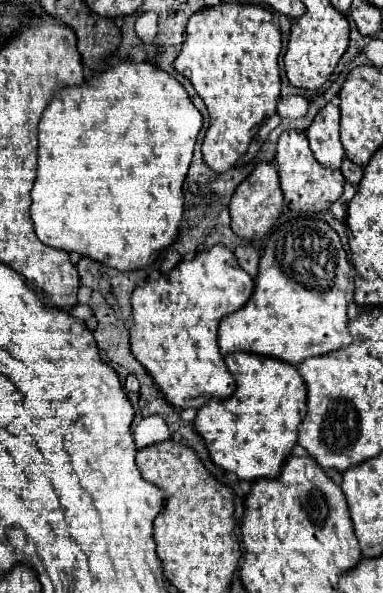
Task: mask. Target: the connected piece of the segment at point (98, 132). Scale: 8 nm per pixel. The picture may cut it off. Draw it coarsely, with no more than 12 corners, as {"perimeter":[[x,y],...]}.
{"perimeter":[[149,61],[39,121],[37,237],[131,271],[169,247],[201,131]]}

